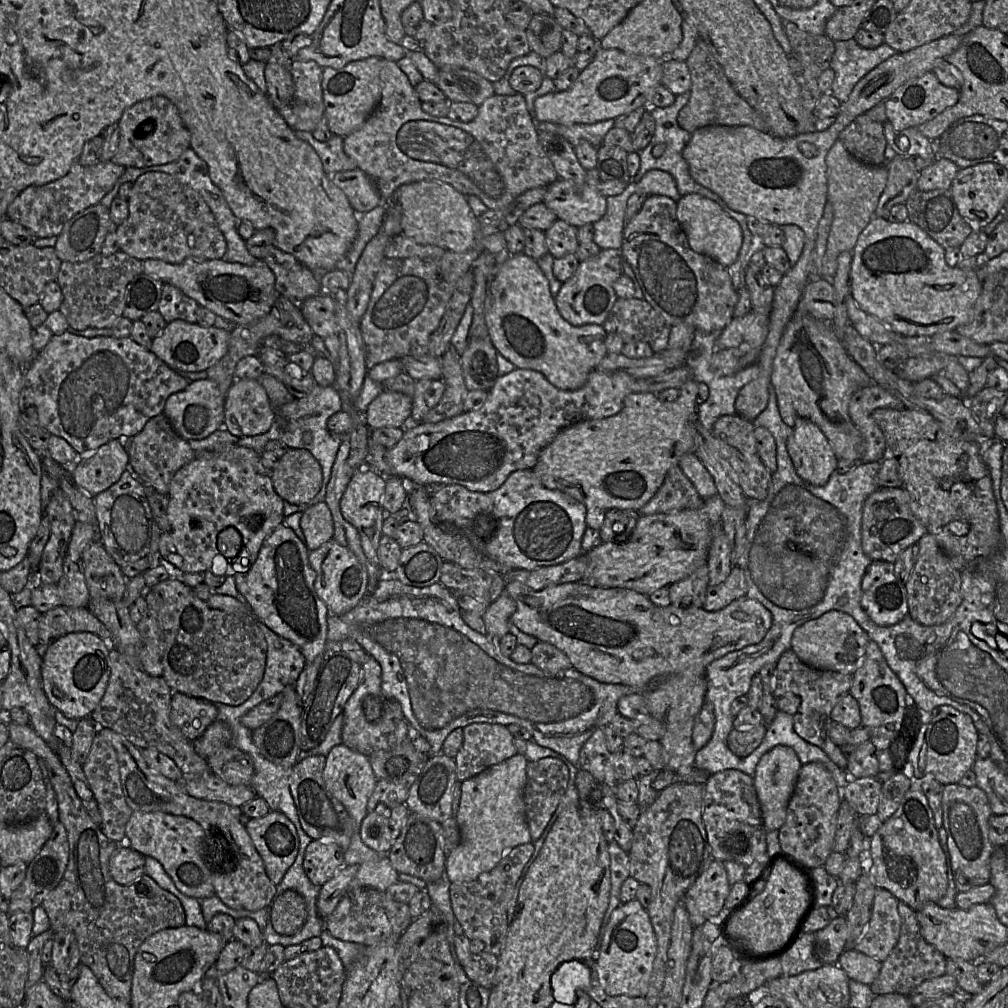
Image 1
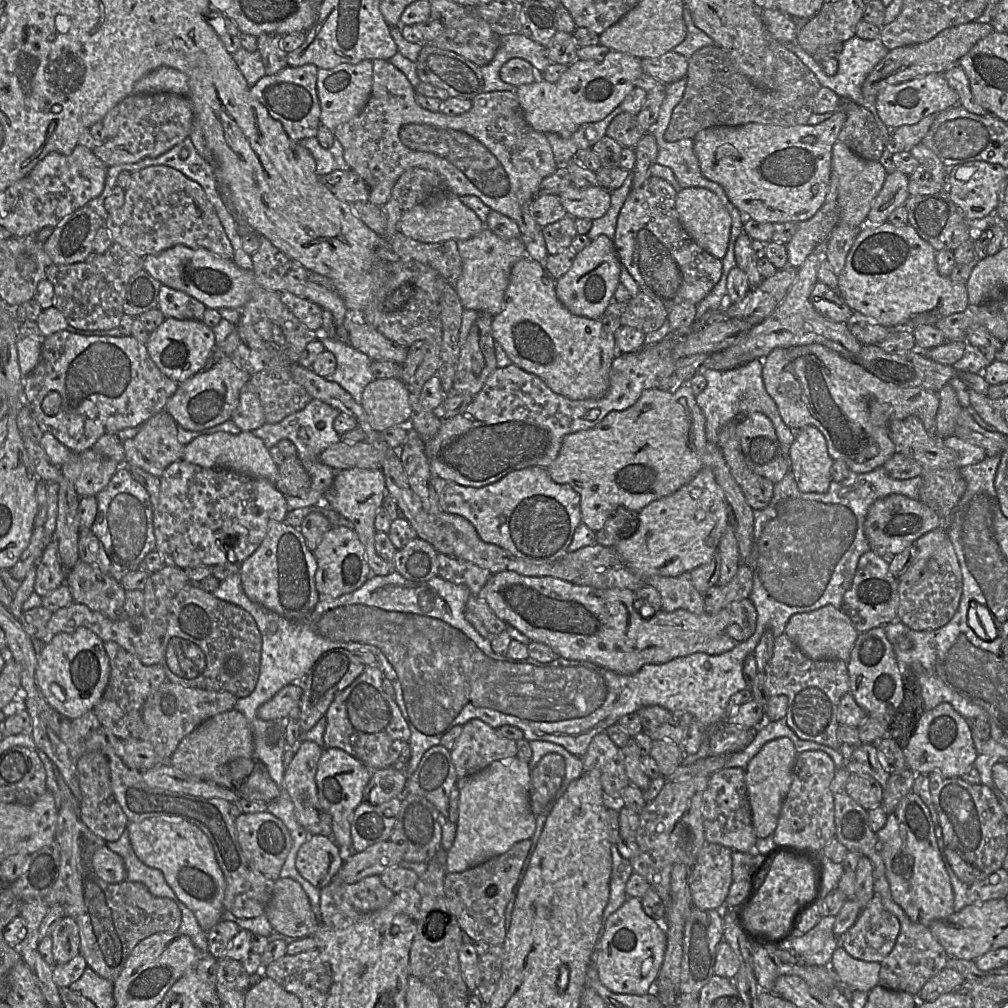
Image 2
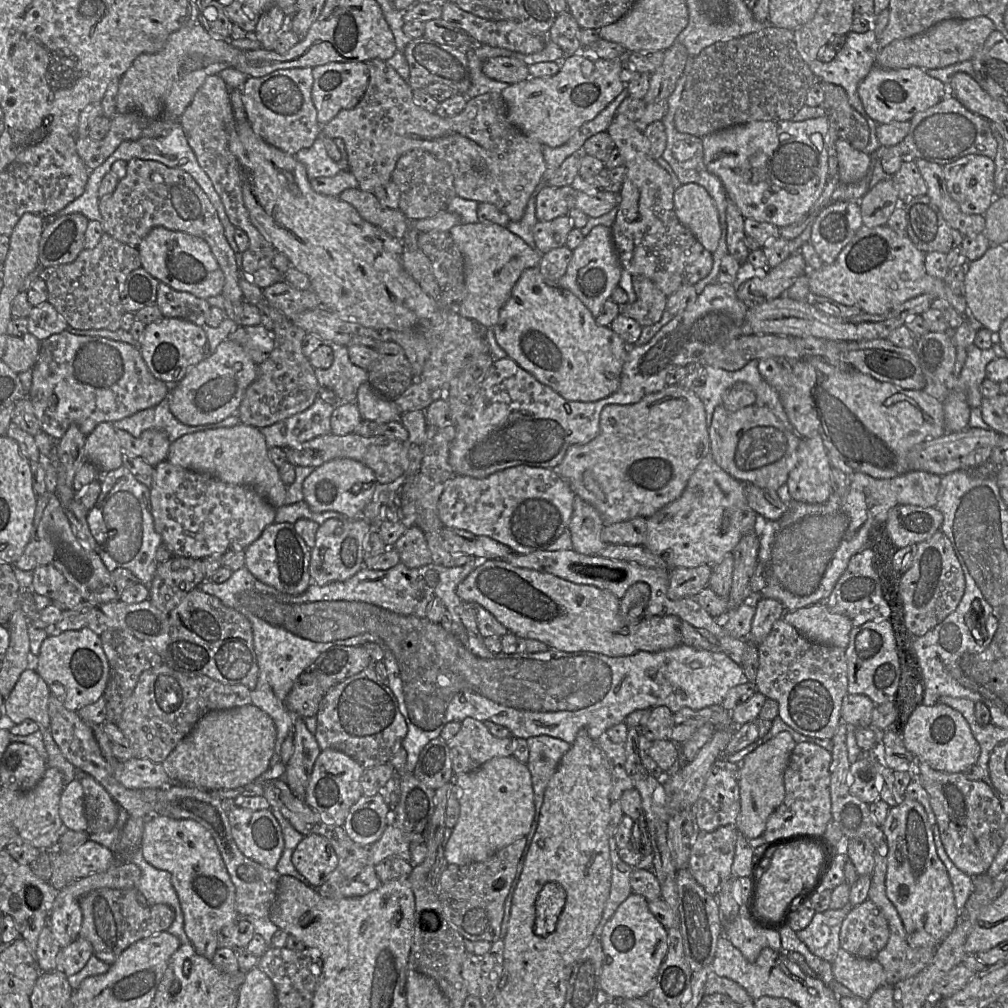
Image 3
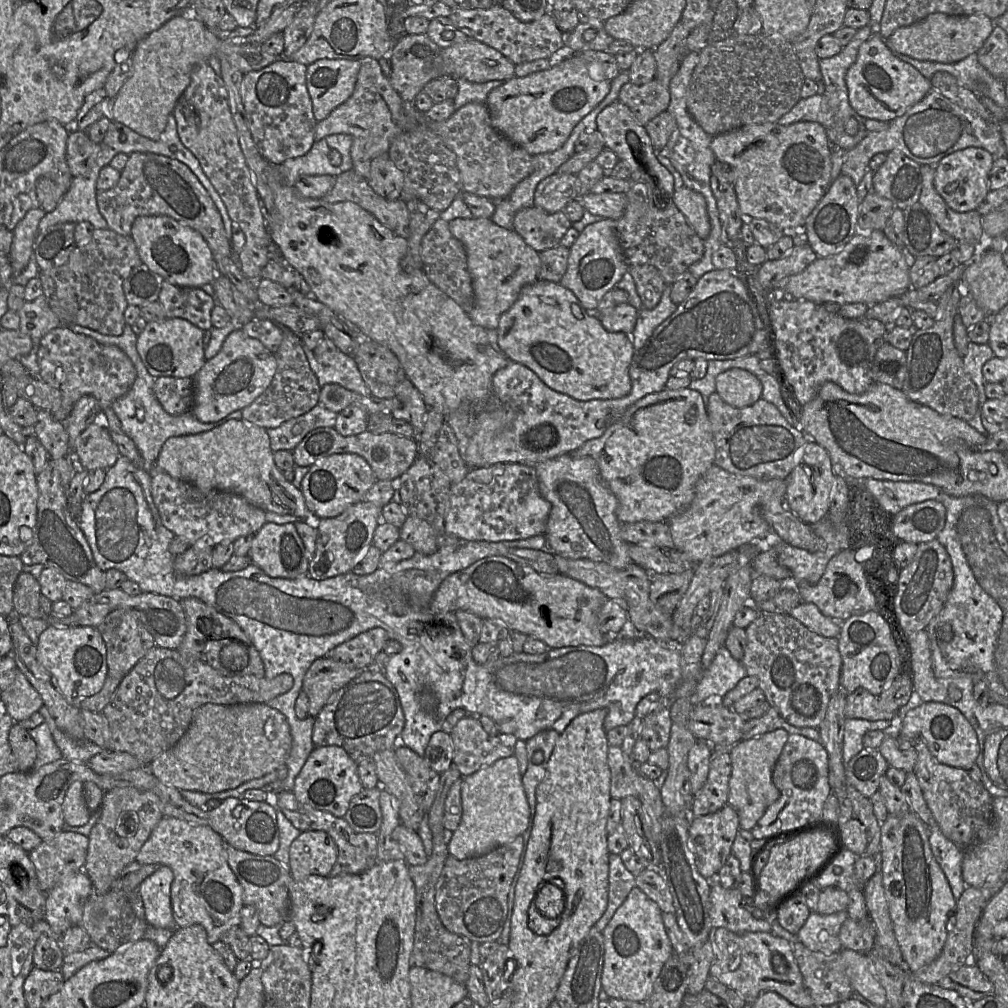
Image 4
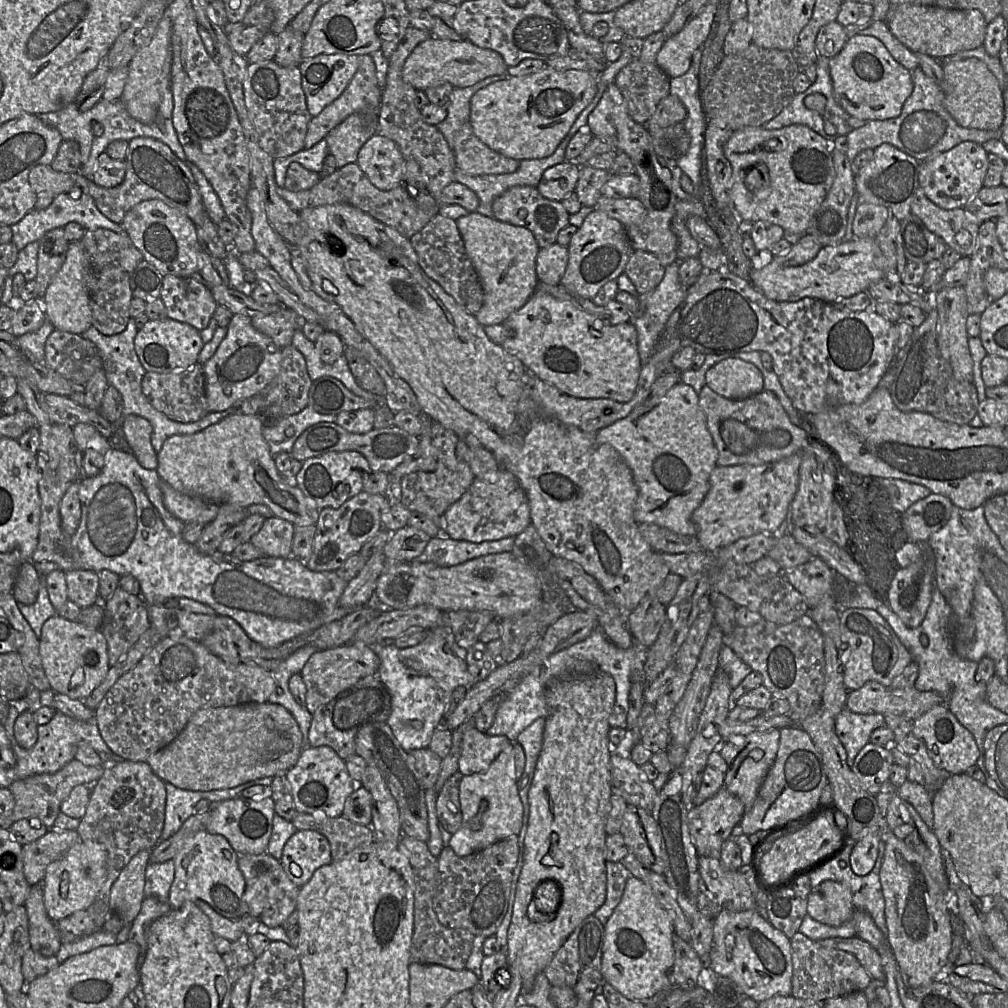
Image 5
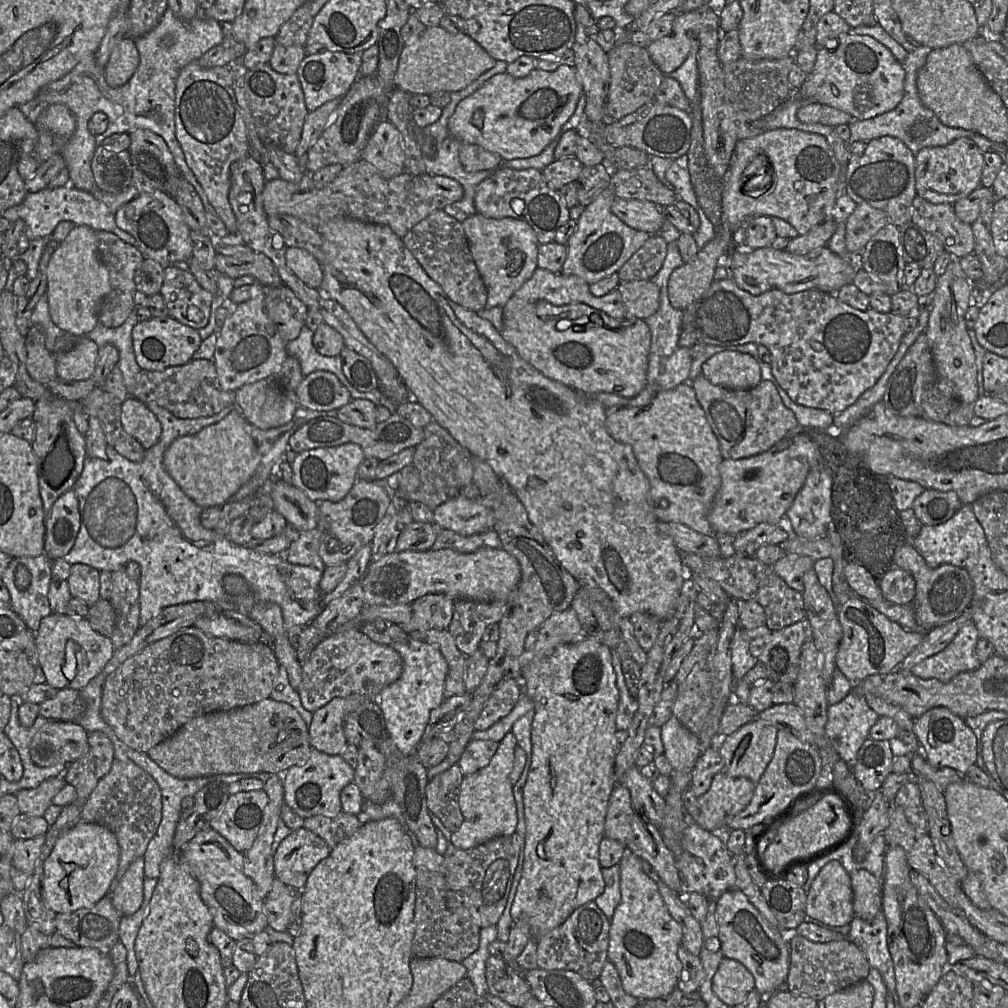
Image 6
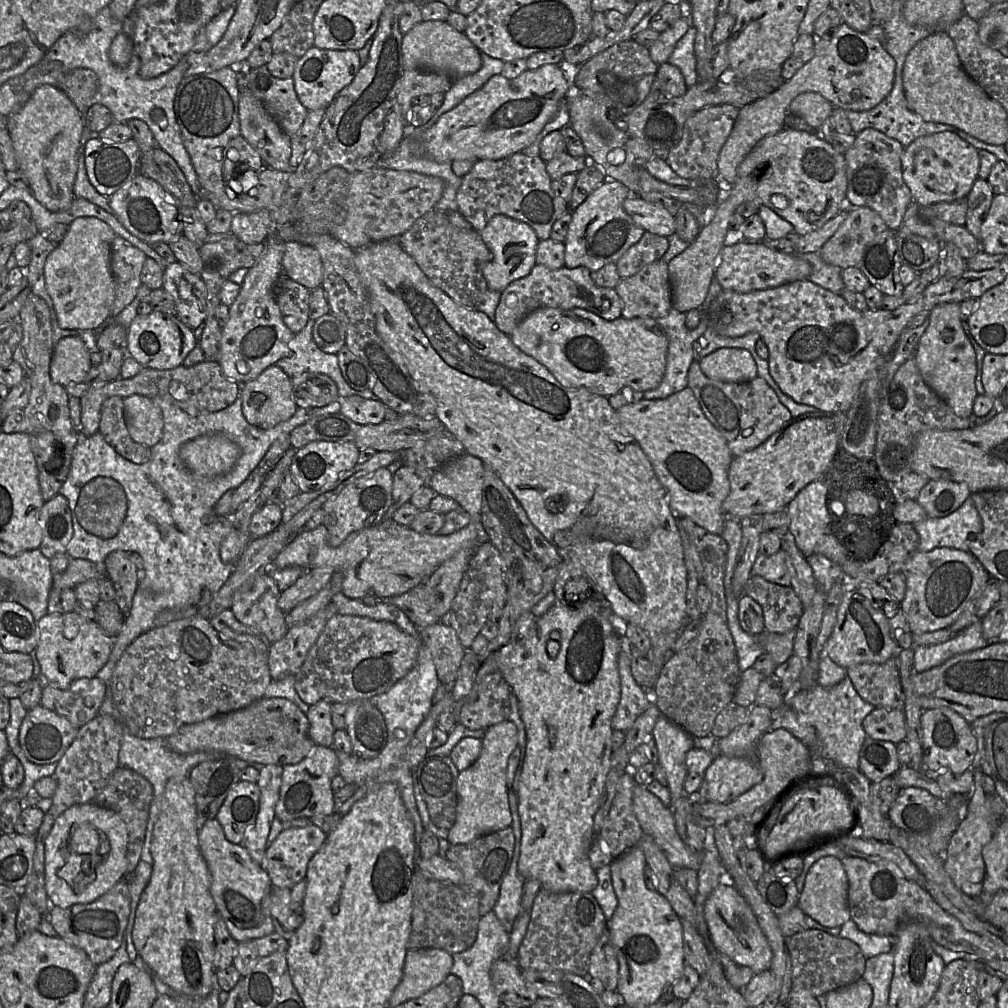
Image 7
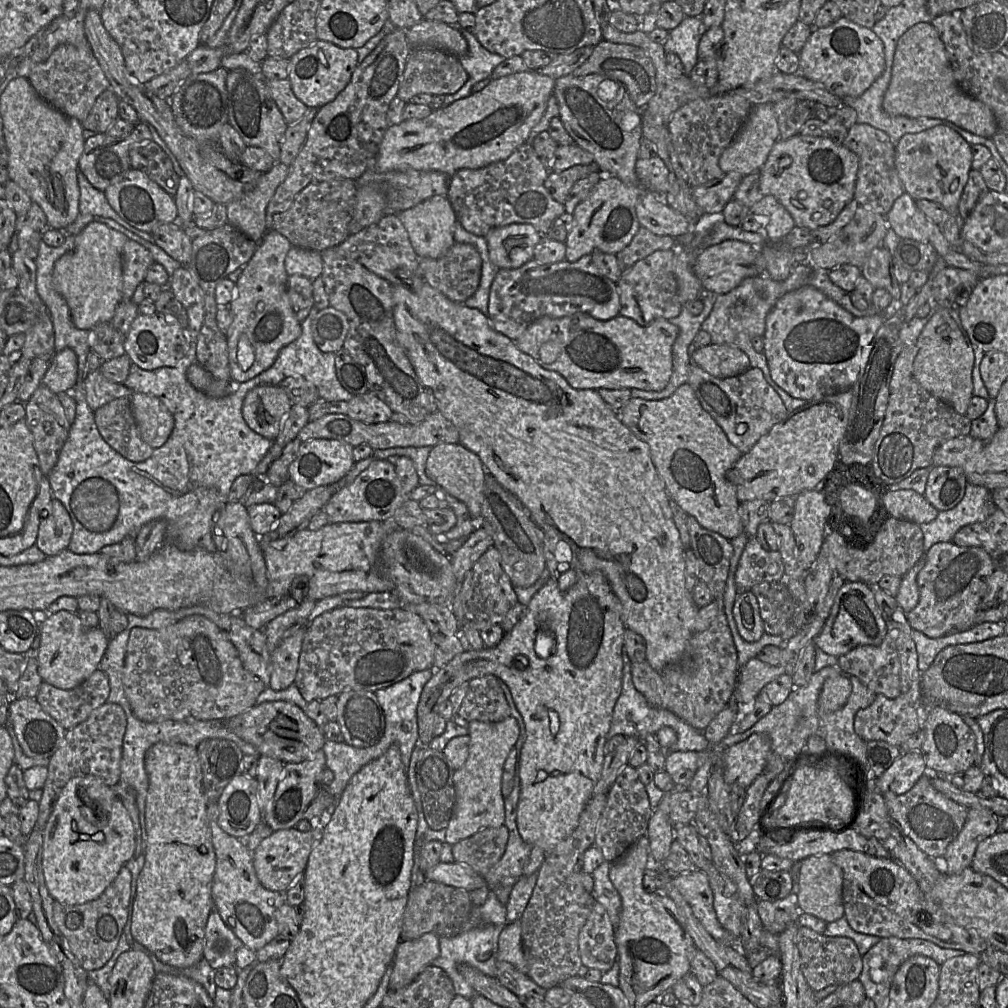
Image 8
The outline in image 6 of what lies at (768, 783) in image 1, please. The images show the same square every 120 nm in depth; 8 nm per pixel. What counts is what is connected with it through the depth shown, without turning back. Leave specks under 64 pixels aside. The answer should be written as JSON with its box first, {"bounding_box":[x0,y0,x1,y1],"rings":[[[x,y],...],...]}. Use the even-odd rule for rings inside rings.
{"bounding_box":[719,719,778,783],"rings":[[[753,719],[727,735],[719,749],[724,772],[731,777],[744,777],[758,783],[773,756],[778,730]]]}

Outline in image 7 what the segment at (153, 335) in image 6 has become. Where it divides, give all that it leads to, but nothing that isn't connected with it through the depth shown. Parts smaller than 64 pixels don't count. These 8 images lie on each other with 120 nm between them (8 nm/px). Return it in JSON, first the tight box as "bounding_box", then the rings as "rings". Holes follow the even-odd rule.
{"bounding_box":[126,311,197,370],"rings":[[[152,311],[148,315],[137,315],[127,330],[126,346],[140,365],[145,369],[167,370],[181,366],[197,345],[193,330],[176,316]]]}

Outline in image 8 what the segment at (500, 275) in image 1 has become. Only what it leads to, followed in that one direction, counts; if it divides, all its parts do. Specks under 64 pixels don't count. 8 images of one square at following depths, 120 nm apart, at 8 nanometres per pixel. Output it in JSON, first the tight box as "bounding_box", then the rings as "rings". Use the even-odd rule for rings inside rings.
{"bounding_box":[514,312,679,391],"rings":[[[578,312],[560,318],[540,317],[514,342],[520,351],[530,355],[545,369],[561,374],[575,389],[661,391],[672,376],[672,347],[678,334],[679,328],[665,318],[641,326],[620,314],[609,320],[598,320]],[[551,339],[560,341],[561,353],[556,361],[545,364],[540,360],[539,349]]]}

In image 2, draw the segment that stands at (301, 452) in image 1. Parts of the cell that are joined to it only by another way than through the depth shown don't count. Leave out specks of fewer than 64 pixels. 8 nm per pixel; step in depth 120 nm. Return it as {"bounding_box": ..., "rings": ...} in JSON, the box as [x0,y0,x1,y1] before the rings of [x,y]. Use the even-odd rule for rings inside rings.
{"bounding_box":[275,456,311,497],"rings":[[[298,456],[285,457],[278,466],[275,487],[285,496],[305,497],[311,486],[311,478]]]}

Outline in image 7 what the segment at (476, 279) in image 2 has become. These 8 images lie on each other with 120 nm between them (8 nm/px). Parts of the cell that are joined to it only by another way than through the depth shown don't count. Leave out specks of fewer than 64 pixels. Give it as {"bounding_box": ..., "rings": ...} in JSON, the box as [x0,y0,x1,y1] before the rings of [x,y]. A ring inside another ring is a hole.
{"bounding_box":[479,215,539,292],"rings":[[[495,215],[479,235],[492,254],[491,261],[482,269],[490,290],[502,292],[514,280],[527,276],[536,264],[539,239],[528,224],[505,215]]]}

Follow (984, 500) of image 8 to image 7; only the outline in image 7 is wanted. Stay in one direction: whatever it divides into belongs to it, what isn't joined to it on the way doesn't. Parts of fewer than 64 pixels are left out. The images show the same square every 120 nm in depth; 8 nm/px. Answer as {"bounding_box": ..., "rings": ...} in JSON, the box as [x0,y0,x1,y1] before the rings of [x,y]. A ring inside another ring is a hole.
{"bounding_box":[911,495,983,552],"rings":[[[971,495],[957,510],[945,517],[928,517],[911,524],[919,535],[920,552],[942,547],[969,551],[968,535],[978,534],[983,529],[982,519]]]}

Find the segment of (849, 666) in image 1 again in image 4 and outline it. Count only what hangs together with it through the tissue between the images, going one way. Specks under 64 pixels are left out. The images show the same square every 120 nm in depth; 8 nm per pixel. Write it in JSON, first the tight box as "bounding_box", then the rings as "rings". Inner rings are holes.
{"bounding_box":[790,602,841,638],"rings":[[[802,602],[790,614],[812,632],[827,638],[838,638],[841,623],[823,615],[813,603]]]}

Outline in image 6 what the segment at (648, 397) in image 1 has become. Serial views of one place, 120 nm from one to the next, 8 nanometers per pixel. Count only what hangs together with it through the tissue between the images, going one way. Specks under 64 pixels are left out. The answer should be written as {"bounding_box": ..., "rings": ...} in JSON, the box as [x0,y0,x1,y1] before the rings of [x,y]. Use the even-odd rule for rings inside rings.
{"bounding_box":[608,383,721,535],"rings":[[[691,383],[656,393],[644,406],[609,409],[608,433],[632,447],[650,483],[655,516],[663,523],[681,523],[704,535],[714,535],[708,514],[721,486],[719,442],[700,406]]]}

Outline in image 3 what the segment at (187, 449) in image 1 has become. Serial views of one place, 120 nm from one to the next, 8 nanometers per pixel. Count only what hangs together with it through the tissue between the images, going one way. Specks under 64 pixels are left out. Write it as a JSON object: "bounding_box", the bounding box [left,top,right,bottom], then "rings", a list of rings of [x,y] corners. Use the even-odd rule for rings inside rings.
{"bounding_box":[116,429,171,467],"rings":[[[116,429],[116,435],[124,452],[131,456],[138,456],[143,458],[153,467],[167,459],[171,441],[169,440],[165,431],[148,429],[143,431],[139,437],[134,437],[125,430]]]}

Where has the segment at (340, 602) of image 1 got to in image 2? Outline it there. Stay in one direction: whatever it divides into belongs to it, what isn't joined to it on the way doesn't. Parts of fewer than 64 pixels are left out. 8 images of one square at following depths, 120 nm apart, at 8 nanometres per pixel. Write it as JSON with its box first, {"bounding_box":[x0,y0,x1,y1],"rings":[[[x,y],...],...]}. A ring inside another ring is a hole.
{"bounding_box":[312,525,372,598],"rings":[[[332,525],[312,551],[317,563],[315,587],[320,598],[336,598],[360,588],[372,575],[365,550],[353,528]]]}

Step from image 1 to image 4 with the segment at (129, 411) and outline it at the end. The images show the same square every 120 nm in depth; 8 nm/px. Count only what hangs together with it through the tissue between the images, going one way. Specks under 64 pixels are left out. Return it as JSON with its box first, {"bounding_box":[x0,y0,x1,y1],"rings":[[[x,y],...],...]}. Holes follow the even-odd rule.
{"bounding_box":[37,326,137,422],"rings":[[[65,326],[51,330],[39,340],[37,359],[39,378],[61,392],[60,408],[50,411],[52,417],[59,422],[66,421],[74,405],[84,395],[95,397],[103,412],[111,407],[115,400],[128,393],[137,376],[132,361],[120,348],[101,344]]]}

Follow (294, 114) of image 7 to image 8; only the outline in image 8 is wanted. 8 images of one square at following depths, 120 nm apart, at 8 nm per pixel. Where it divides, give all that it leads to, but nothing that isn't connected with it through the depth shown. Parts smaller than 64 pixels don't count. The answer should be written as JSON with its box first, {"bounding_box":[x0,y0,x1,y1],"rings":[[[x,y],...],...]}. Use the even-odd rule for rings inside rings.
{"bounding_box":[265,79,308,125],"rings":[[[287,79],[265,80],[277,107],[281,111],[287,125],[299,121],[308,110],[292,91],[291,82]]]}

